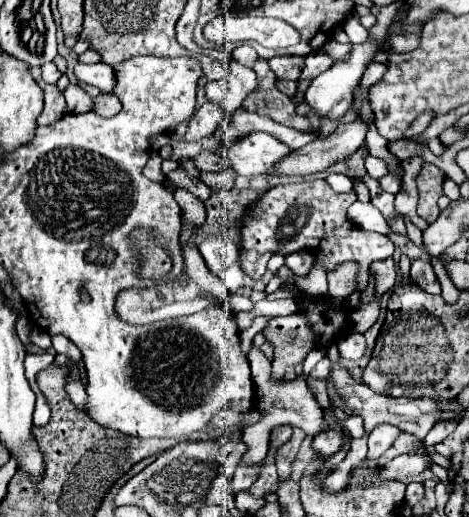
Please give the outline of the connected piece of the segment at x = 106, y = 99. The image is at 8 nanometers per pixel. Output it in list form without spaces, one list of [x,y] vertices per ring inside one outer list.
[[[80,84],[80,86],[90,94],[96,114],[103,117],[112,117],[120,112],[122,104],[114,94],[102,94],[100,90],[94,90],[92,86],[86,86],[86,84]]]

